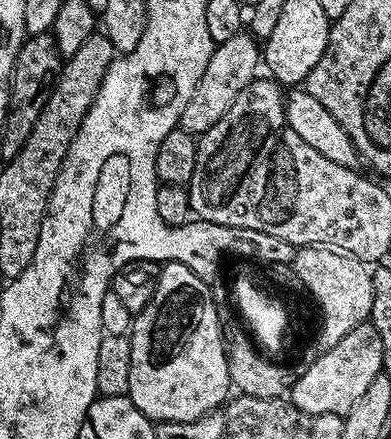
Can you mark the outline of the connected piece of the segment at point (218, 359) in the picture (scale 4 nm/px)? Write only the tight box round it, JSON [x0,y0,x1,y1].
[127,261,232,423]

